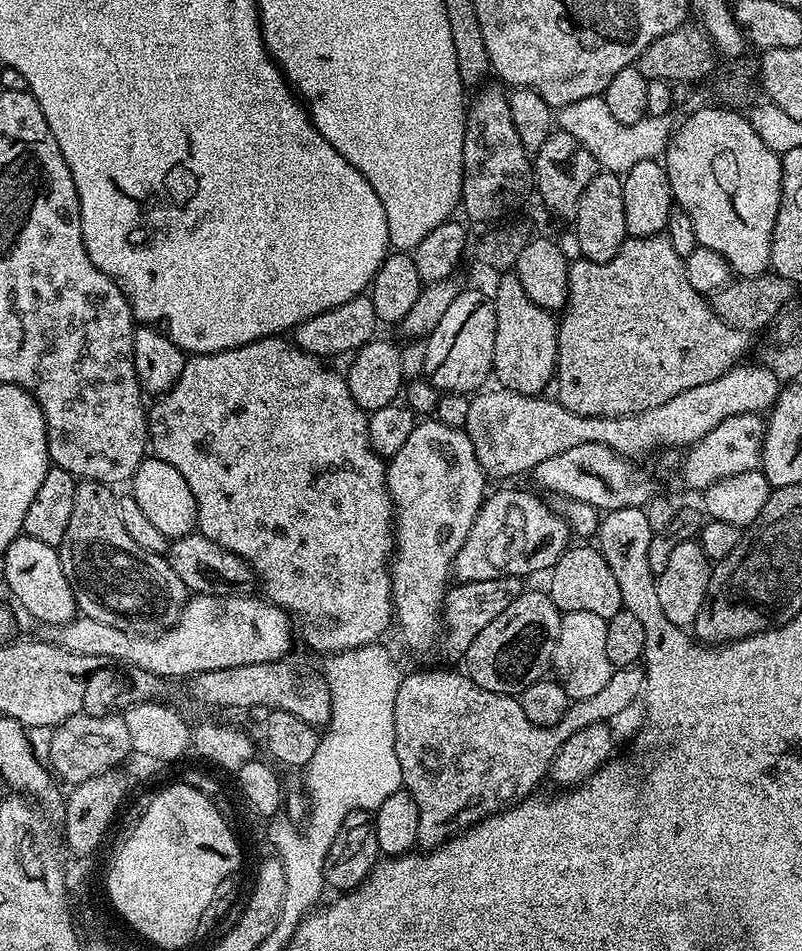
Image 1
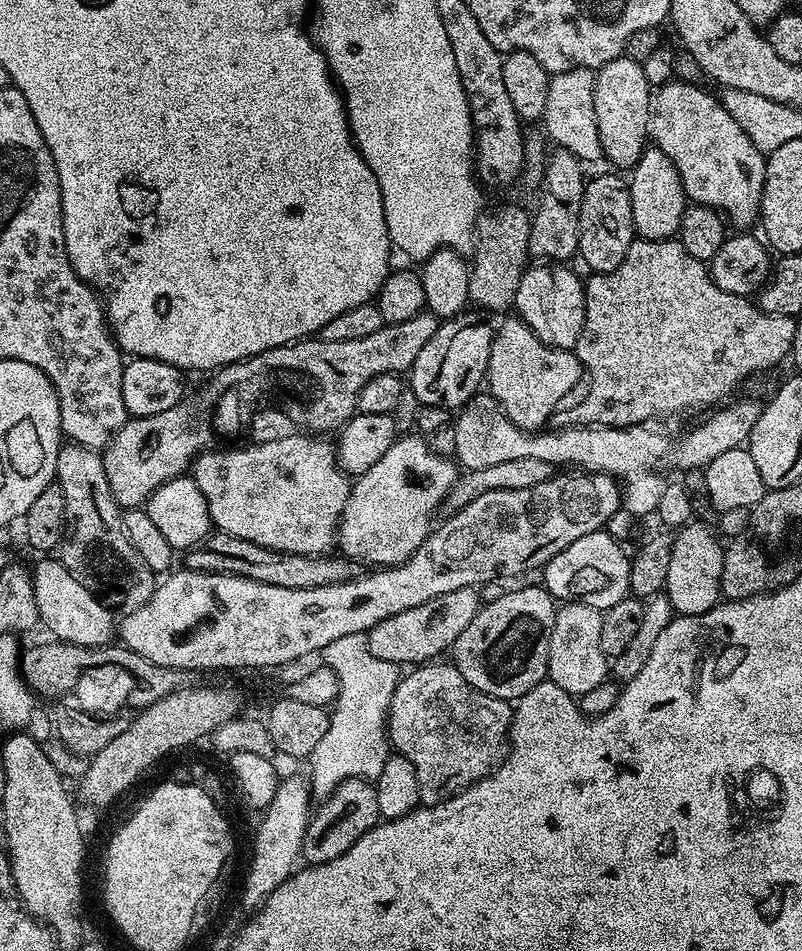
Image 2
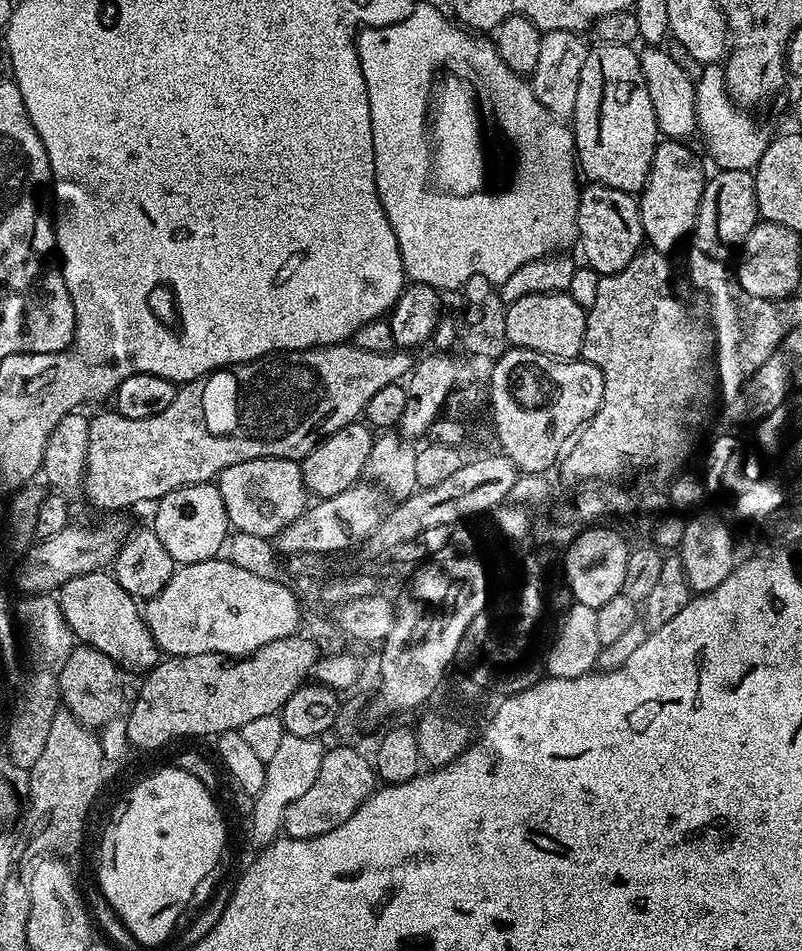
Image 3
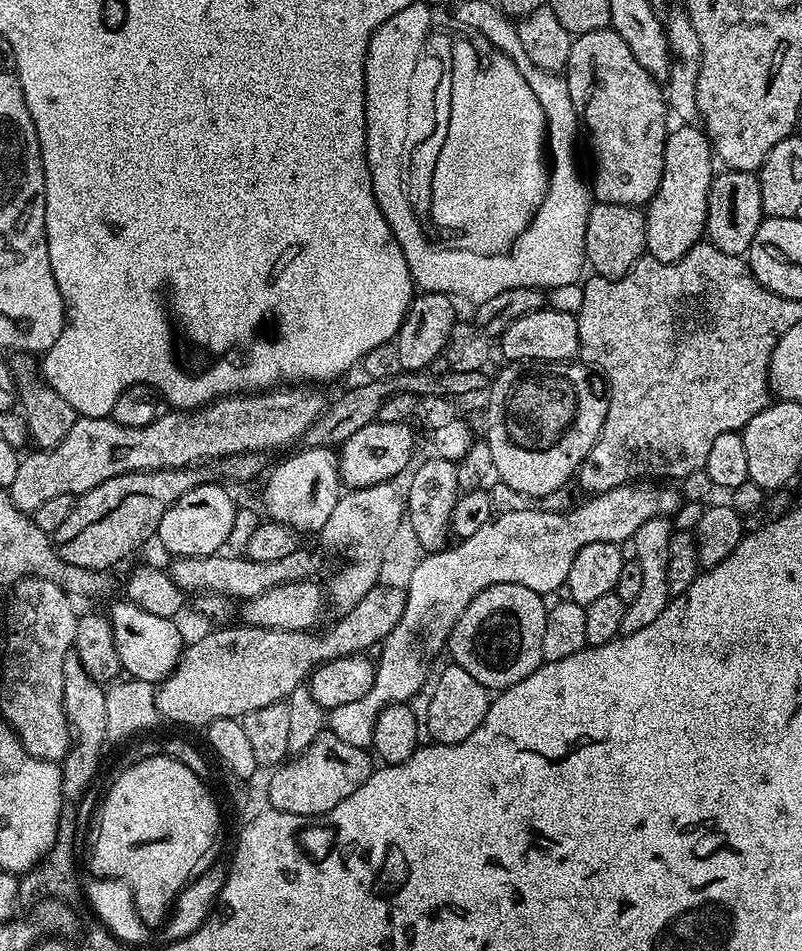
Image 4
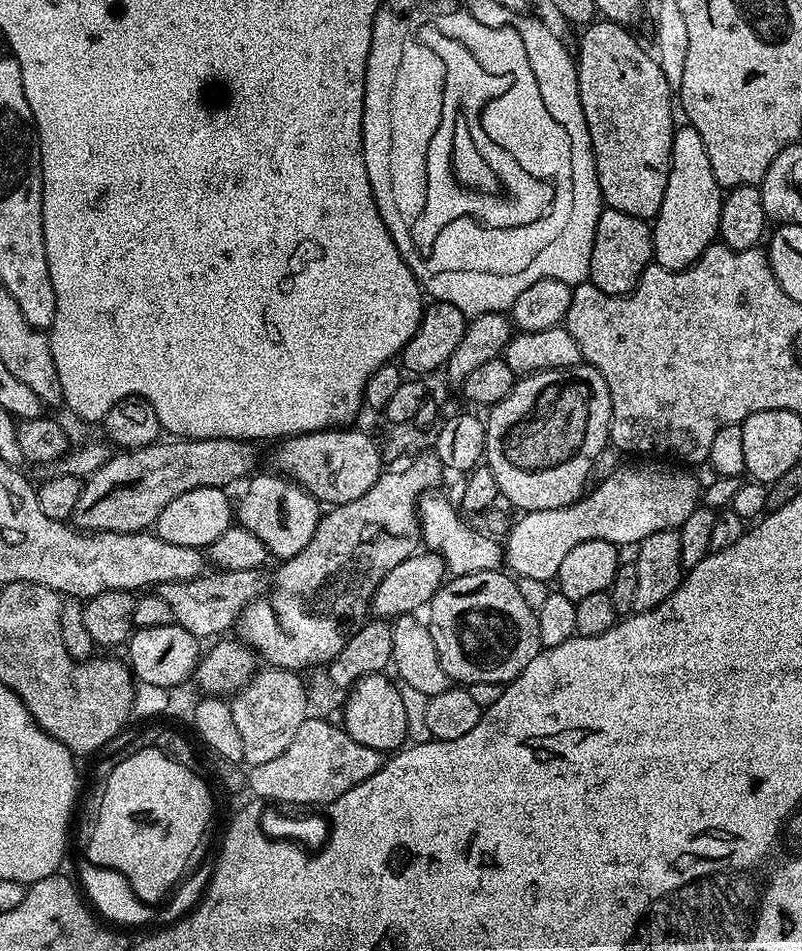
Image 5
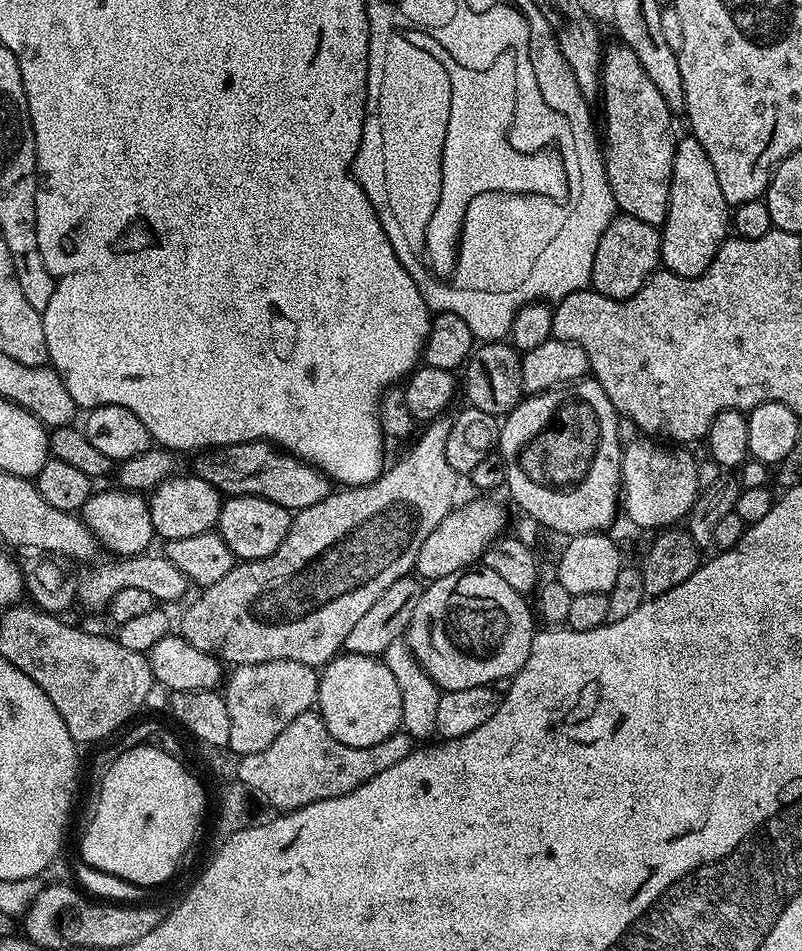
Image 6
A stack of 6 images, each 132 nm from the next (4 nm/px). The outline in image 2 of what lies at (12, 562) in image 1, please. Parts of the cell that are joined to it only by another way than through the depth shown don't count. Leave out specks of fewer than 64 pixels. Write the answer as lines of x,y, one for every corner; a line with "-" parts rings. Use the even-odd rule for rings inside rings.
40,558
31,569
34,598
38,602
40,624
48,627
55,639
65,644
77,644
87,648
103,648
113,643
118,624
111,608
107,608
97,593
86,590
82,582
75,580
56,558

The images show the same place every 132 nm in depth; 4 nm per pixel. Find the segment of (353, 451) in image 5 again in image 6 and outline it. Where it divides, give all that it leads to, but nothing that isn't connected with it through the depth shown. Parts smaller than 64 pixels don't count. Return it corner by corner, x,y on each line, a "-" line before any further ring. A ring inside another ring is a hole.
247,440
241,444
221,444
211,450
201,451
196,458
195,475
210,482
210,486
214,486
225,497
257,496
258,498
266,498
270,502
278,502
278,506
287,508
293,514
301,512
306,506
314,506
314,502
322,502
322,498
326,498
334,490
333,481
315,464
301,460
300,457
293,456
291,452
267,440

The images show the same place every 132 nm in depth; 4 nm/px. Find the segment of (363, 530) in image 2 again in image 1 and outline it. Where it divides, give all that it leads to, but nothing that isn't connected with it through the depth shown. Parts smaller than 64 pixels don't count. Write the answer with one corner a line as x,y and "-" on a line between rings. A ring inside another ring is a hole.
434,418
421,419
416,428
410,430
410,438
406,438
402,450
398,450
398,454
387,461
386,471
388,492
392,495
395,509
394,555
390,560
394,616
409,646
424,648
431,642
432,636
441,635
442,609
450,587
452,563
458,550
462,550
462,542
466,534
470,534
470,526
474,526
474,518
486,499
486,475
475,457
471,438
464,428
446,426

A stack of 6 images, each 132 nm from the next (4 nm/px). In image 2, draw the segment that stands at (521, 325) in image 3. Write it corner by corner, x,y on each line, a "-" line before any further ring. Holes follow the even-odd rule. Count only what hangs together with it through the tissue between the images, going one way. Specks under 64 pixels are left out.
540,262
537,268
528,266
518,283
514,303
515,315
534,330
534,334
551,348
575,349
586,318
585,281
564,262

